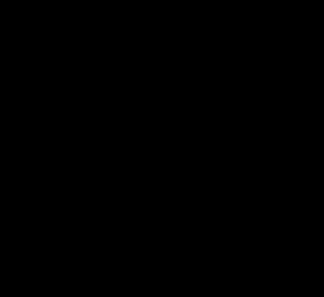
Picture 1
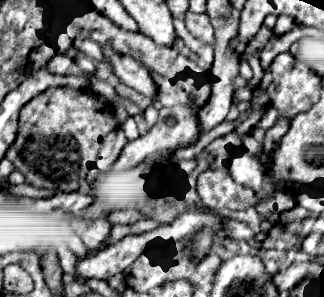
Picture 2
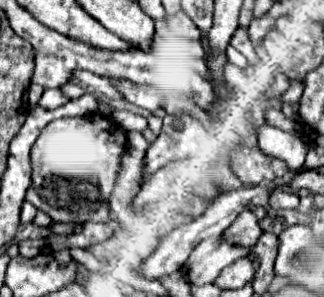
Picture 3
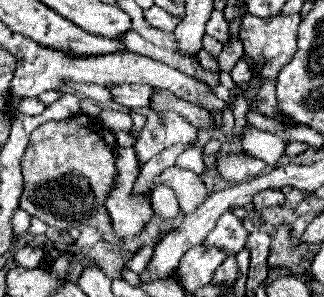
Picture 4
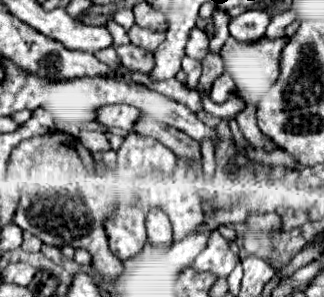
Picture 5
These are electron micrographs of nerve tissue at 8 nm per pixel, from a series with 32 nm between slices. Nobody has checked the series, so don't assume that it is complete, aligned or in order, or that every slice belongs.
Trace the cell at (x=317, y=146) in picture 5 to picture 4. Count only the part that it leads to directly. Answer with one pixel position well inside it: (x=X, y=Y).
(x=323, y=87)

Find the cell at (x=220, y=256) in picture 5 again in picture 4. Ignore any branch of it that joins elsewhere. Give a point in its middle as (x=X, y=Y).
(x=229, y=234)

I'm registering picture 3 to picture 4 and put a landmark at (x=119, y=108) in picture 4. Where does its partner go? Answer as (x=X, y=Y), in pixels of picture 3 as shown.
(x=135, y=110)

